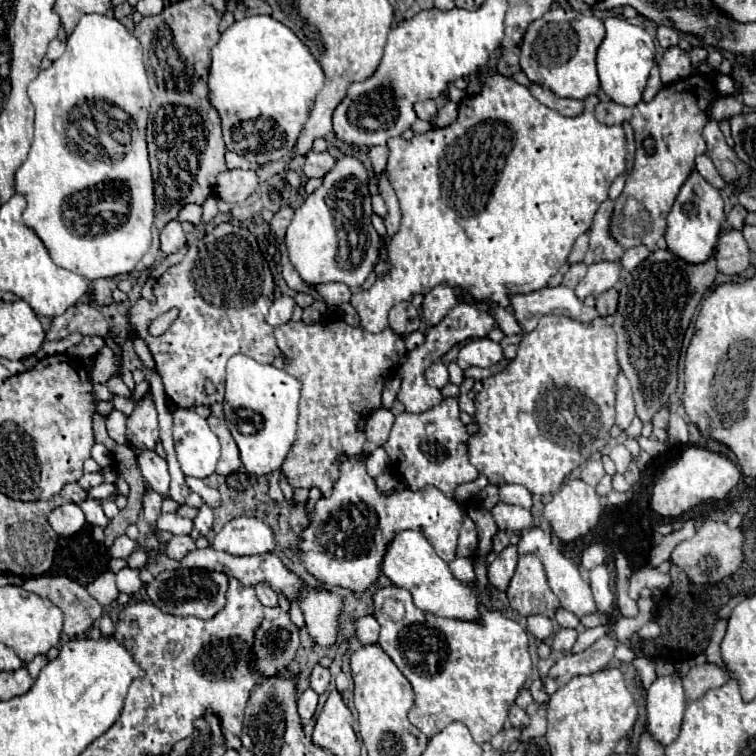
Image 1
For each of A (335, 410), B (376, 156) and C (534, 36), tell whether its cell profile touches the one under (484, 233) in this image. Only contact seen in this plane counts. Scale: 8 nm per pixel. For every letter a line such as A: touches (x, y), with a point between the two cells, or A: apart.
A: touches (373, 332)
B: touches (387, 157)
C: touches (591, 94)

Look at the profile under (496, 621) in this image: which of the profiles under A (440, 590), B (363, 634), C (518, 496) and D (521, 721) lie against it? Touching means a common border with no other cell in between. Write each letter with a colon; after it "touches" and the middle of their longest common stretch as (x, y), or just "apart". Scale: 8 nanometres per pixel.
A: touches (435, 613)
B: touches (379, 625)
C: apart
D: touches (507, 712)

